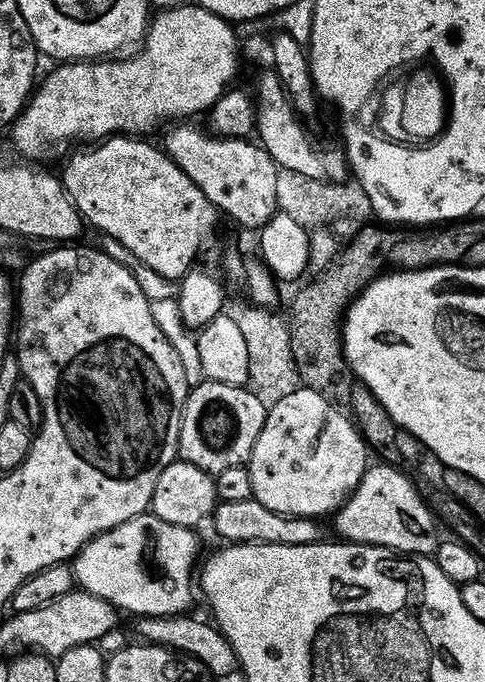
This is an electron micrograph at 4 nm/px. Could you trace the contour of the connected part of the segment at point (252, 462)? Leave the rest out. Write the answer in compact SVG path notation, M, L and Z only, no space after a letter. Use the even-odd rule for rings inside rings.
M301 386L294 390L294 394L286 394L282 402L267 409L264 425L246 465L252 483L252 495L262 502L262 506L270 506L270 510L283 516L313 518L324 518L327 512L335 513L343 506L368 468L370 452L355 423L336 408L339 407L322 394Z

